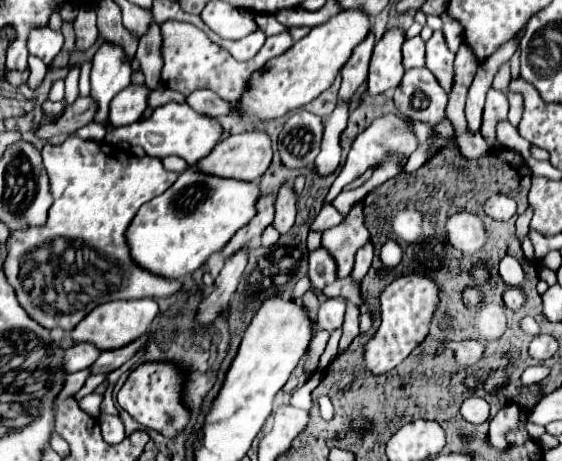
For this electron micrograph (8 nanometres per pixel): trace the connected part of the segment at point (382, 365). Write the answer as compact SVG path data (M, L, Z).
M421 273L401 275L401 285L397 281L387 285L387 289L381 293L381 325L375 331L375 335L367 341L363 351L365 367L373 375L385 375L387 371L403 363L411 355L411 351L427 337L431 319L437 309L439 309L439 285L429 275Z

